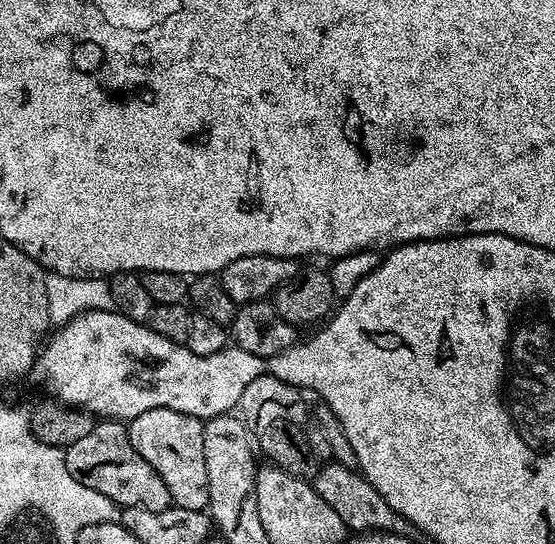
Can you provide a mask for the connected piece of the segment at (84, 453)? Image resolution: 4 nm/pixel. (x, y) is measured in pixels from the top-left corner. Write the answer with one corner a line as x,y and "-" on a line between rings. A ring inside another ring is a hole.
99,421
85,437
73,441
64,451
65,465
81,485
89,485
97,493
109,497
115,507
136,507
150,511
165,511
172,506
165,481
135,449
127,436
127,428
119,421

